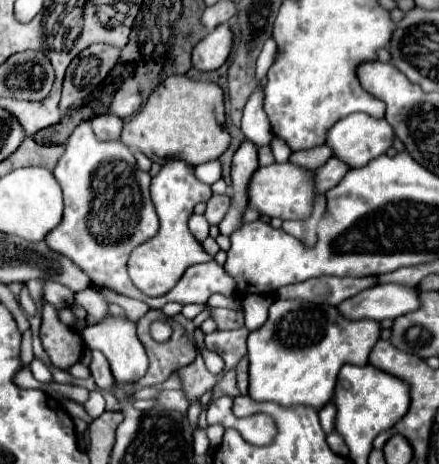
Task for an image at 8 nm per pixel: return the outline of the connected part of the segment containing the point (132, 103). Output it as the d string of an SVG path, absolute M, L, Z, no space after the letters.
M123 86L123 88L115 94L115 98L113 98L111 106L109 106L109 112L125 120L125 118L133 116L133 114L139 110L141 104L143 104L141 92L139 92L137 88L127 88L127 86Z

